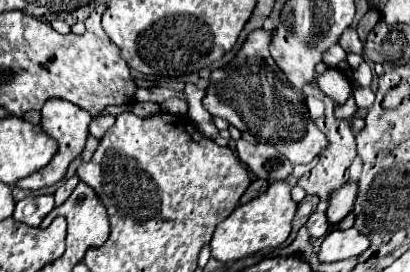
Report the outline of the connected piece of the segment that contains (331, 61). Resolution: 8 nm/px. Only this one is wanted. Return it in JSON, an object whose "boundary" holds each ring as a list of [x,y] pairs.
{"boundary":[[[333,45],[331,51],[325,53],[323,63],[325,63],[327,67],[337,67],[337,65],[339,65],[341,61],[345,61],[345,59],[347,59],[347,53],[341,49],[341,45]]]}

